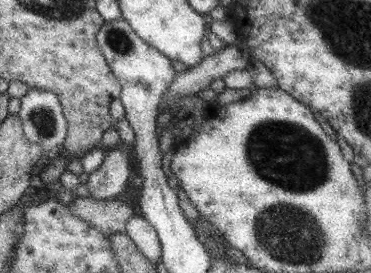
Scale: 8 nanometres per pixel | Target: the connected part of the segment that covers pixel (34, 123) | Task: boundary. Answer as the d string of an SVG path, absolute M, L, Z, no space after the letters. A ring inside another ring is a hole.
M28 89L20 101L21 108L17 114L23 120L25 135L42 146L46 158L51 158L59 152L68 133L68 122L58 94L47 89Z

